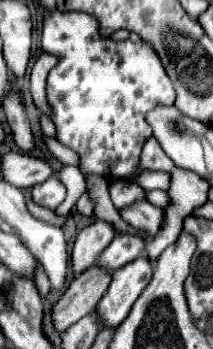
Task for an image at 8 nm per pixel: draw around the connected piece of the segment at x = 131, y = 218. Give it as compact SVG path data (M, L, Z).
M135 201L133 205L123 207L119 215L127 223L133 223L133 227L141 227L143 231L149 231L149 239L153 239L153 235L157 235L157 227L161 227L163 209L151 205L149 201Z

